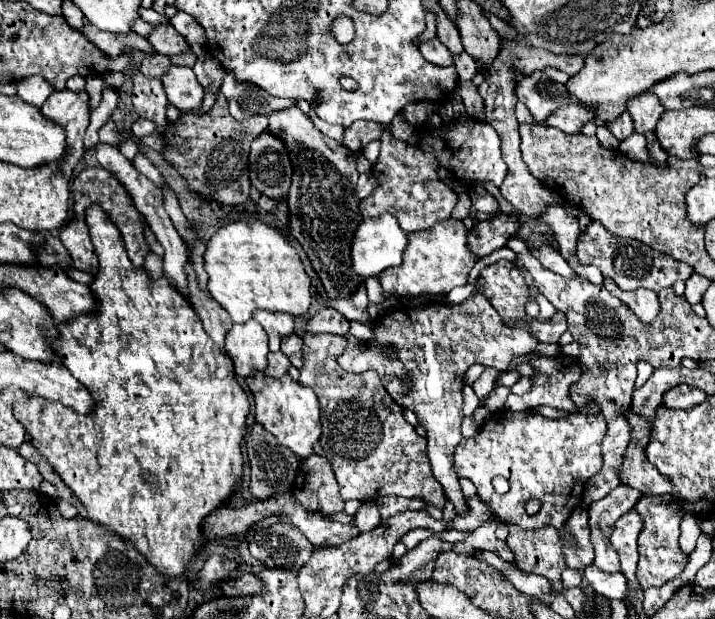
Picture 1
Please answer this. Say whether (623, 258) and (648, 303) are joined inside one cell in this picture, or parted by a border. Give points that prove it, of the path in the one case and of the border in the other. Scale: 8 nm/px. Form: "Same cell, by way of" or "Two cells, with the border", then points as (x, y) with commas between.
Two cells, with the border (604, 277), (611, 278), (622, 290), (625, 291), (634, 291), (637, 289), (647, 288), (648, 290), (657, 293)

